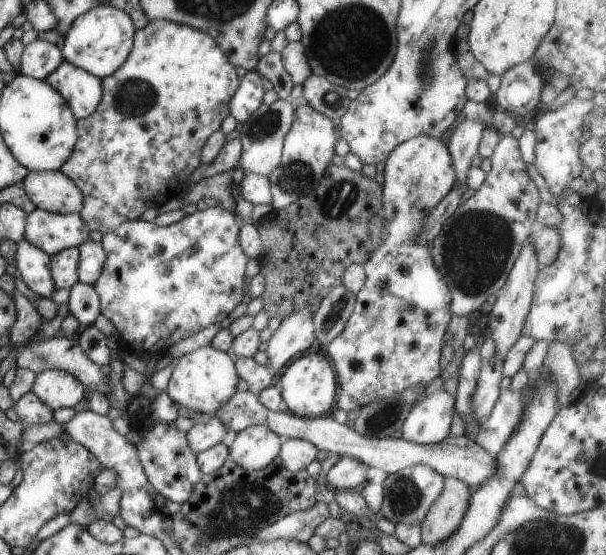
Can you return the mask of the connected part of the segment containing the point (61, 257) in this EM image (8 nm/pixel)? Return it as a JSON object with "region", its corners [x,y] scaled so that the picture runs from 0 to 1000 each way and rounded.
{"region":[[[114,445],[83,461],[81,488],[91,519],[114,523],[129,510],[129,458],[127,445]]]}

